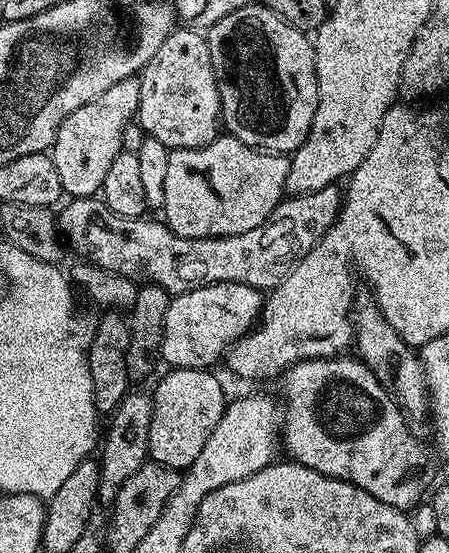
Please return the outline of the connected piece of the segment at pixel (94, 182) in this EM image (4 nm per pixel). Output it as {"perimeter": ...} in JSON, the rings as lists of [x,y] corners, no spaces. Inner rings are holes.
{"perimeter":[[[135,76],[122,79],[122,83],[114,83],[114,87],[110,87],[110,91],[102,91],[98,99],[90,99],[90,103],[78,107],[78,111],[66,115],[62,127],[58,127],[56,132],[50,156],[58,170],[58,180],[69,198],[95,197],[103,190],[110,163],[114,163],[124,149],[126,127],[133,124],[139,111],[140,78]]]}

